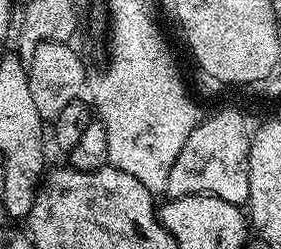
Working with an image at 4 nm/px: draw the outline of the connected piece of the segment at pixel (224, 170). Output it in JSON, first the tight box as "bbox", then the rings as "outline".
{"bbox":[167,109,250,207],"outline":[[[222,109],[210,118],[199,120],[198,126],[188,135],[188,143],[176,155],[176,163],[168,171],[167,198],[209,195],[242,207],[250,199],[250,139],[246,121],[234,109]]]}

